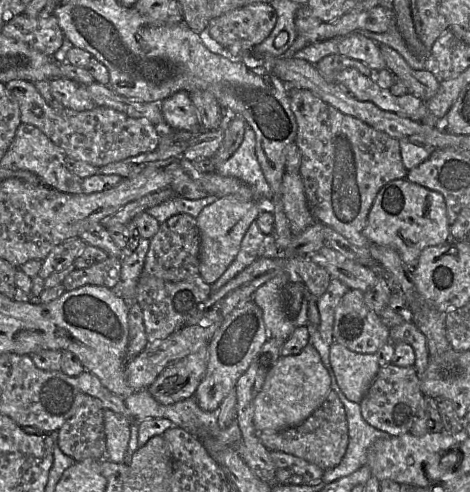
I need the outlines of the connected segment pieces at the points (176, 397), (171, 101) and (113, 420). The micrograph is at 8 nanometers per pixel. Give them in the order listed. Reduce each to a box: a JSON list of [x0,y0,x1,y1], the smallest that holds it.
[[147,344,208,405],[159,91,200,133],[103,410,130,463]]

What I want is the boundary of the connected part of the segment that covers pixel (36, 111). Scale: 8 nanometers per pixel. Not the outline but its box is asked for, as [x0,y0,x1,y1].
[5,80,161,168]

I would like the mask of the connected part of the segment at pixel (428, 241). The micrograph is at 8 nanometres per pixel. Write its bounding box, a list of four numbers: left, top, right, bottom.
[363,178,450,269]

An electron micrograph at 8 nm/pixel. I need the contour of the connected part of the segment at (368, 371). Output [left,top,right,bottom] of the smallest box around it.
[330,341,380,404]

